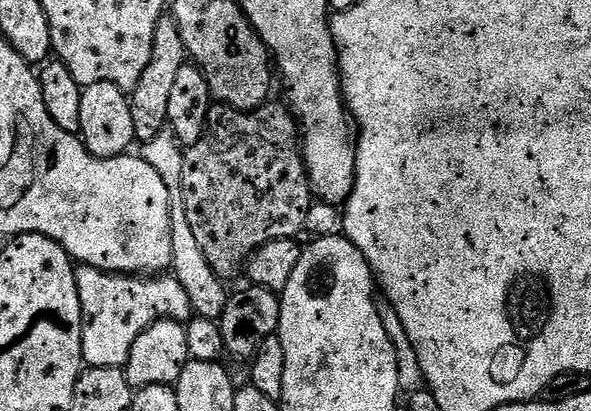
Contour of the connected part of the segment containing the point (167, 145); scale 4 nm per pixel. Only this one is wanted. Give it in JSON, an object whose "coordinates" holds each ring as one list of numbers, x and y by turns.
{"coordinates":[[161,131,155,136,149,138,142,150,140,156,154,171,158,171,162,181,166,184,167,190,170,192,170,207,171,207,171,270,173,278,186,291,189,308,195,316,200,316,204,319,219,320,230,296,229,290,226,291,225,282,217,276,209,264,206,263,205,256,202,255,201,248,198,247,198,241,194,236,194,231,190,228,190,223,187,222,186,209,183,206,182,200,182,159,184,158,183,148,178,140,172,136,171,132]]}

